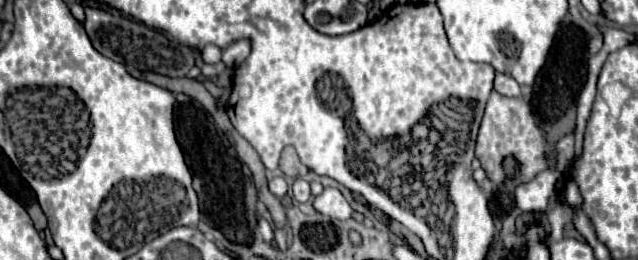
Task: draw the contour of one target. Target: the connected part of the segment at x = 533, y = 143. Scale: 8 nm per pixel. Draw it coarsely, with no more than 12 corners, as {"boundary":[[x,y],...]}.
{"boundary":[[491,93],[475,157],[505,181],[501,161],[521,163],[513,183],[545,165],[545,137],[521,97]]}

